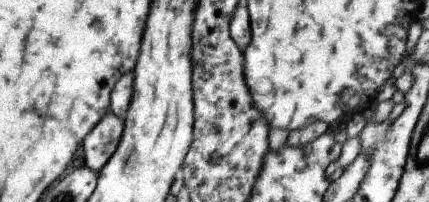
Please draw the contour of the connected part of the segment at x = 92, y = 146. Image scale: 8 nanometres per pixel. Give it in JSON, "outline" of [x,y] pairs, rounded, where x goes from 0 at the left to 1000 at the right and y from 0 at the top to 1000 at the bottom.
{"outline":[[[254,550],[200,663],[191,698],[200,827],[228,851],[252,802],[289,663],[289,599],[291,584],[280,584]]]}

